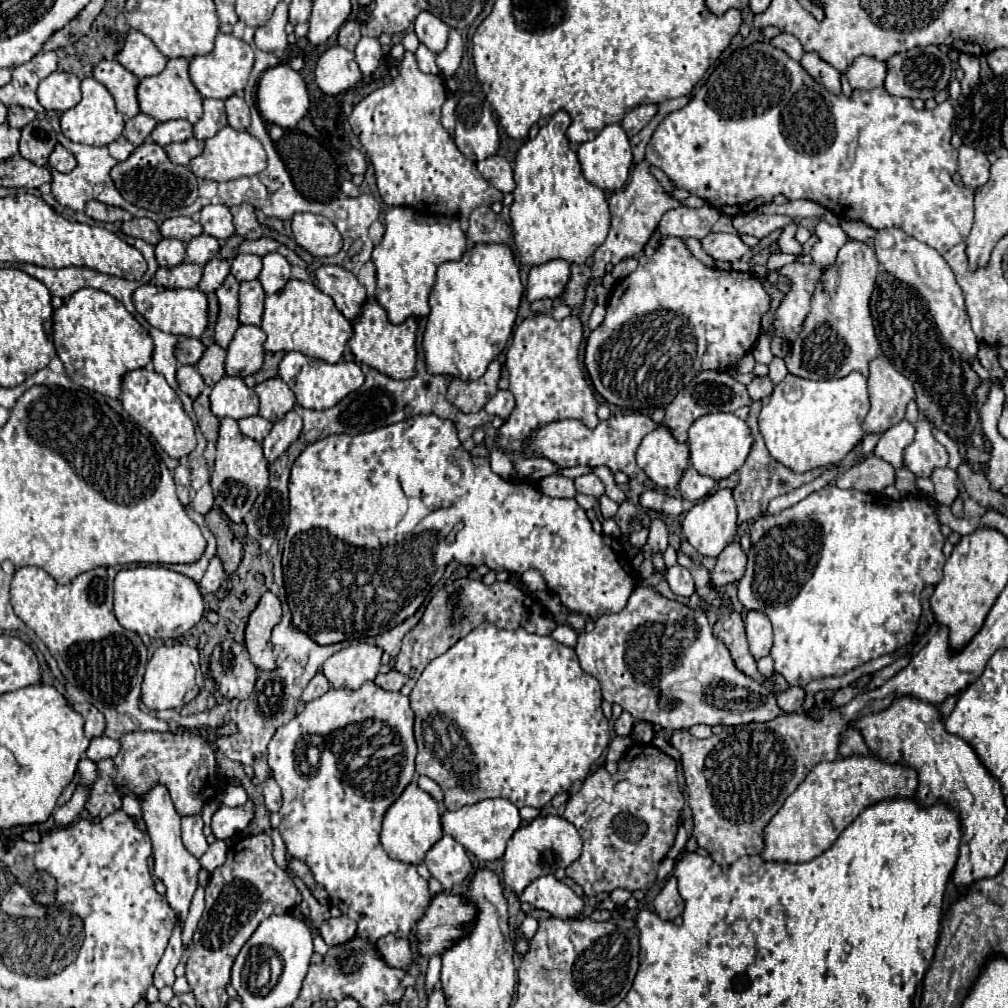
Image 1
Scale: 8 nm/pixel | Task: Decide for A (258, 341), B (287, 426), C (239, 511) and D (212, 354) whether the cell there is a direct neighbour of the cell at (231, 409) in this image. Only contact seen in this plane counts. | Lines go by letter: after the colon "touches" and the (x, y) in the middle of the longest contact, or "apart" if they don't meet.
A: touches (235, 376)
B: apart
C: touches (229, 417)
D: touches (218, 381)

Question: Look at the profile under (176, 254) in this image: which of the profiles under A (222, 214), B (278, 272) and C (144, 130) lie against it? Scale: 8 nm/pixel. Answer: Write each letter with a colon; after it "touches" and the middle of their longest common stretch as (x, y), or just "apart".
A: apart
B: apart
C: apart

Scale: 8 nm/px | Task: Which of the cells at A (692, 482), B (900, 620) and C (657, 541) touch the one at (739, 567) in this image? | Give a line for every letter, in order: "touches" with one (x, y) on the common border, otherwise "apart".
A: apart
B: touches (745, 568)
C: apart

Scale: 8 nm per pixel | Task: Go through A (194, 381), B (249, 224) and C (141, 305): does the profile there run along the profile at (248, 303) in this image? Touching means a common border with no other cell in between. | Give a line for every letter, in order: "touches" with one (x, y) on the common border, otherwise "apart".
A: apart
B: apart
C: apart

